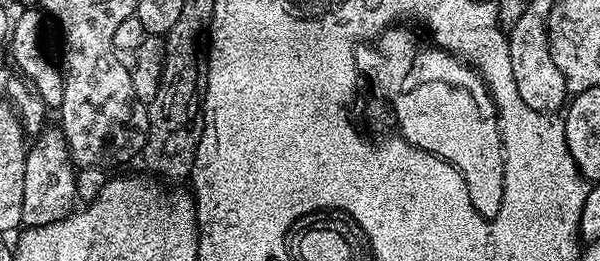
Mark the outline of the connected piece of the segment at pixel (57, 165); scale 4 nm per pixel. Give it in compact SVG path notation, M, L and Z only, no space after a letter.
M59 126L46 127L27 148L24 171L22 225L46 226L59 221L73 210L76 193L76 167L67 147L67 139Z

